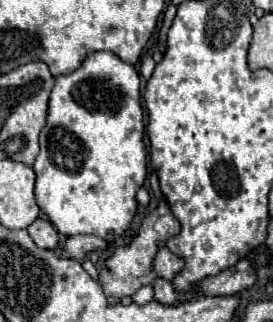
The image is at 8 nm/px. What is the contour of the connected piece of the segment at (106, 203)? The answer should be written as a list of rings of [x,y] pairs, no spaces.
[[[105,51],[91,53],[83,61],[83,65],[79,69],[75,69],[73,73],[55,77],[55,85],[53,85],[53,91],[51,91],[51,97],[49,97],[47,123],[45,123],[41,135],[39,135],[41,151],[39,151],[39,155],[37,155],[35,163],[33,163],[33,169],[35,169],[35,175],[37,175],[37,181],[35,181],[35,199],[37,199],[37,205],[41,207],[41,211],[49,217],[49,221],[55,225],[55,229],[63,237],[97,235],[97,237],[101,237],[105,241],[115,241],[117,235],[123,235],[129,229],[129,225],[133,221],[133,215],[137,211],[135,193],[145,183],[145,177],[147,177],[147,147],[143,143],[145,125],[143,125],[143,109],[141,109],[141,91],[139,89],[141,89],[141,79],[139,79],[137,69],[131,63],[125,63],[123,59],[119,59],[117,55],[105,53]]]

